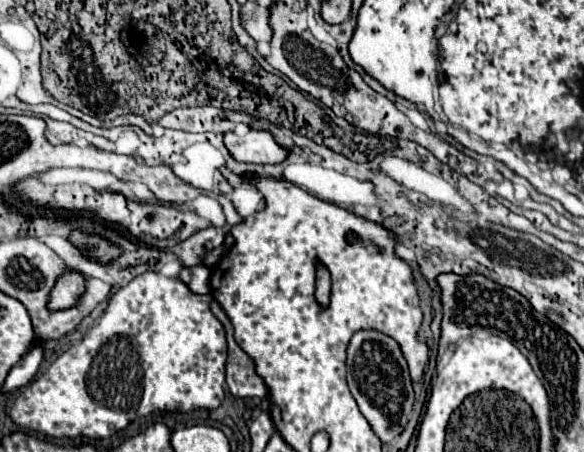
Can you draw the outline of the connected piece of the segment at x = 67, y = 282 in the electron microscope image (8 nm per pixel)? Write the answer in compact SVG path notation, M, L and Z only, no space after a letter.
M71 267L71 271L65 271L53 285L53 291L49 293L49 309L65 311L69 307L75 307L83 295L85 295L85 275L79 269Z

